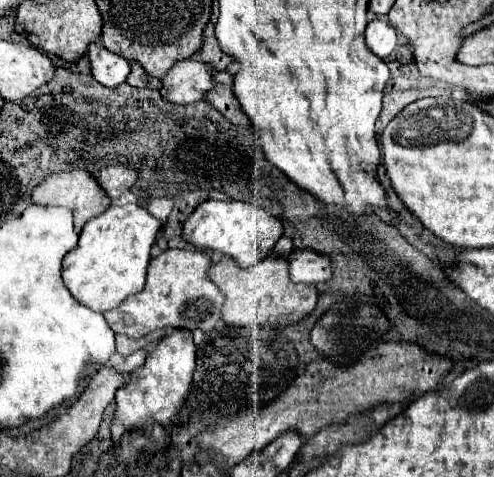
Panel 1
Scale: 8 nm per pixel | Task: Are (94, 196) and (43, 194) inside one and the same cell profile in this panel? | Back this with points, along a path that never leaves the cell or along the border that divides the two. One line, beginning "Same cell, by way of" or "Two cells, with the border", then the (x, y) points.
Same cell, by way of (88, 193)

